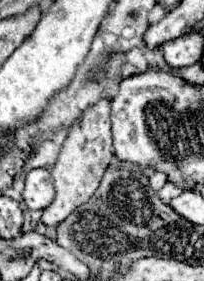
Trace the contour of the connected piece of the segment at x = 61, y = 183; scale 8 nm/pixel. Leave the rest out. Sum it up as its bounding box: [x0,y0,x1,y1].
[41,100,113,226]

